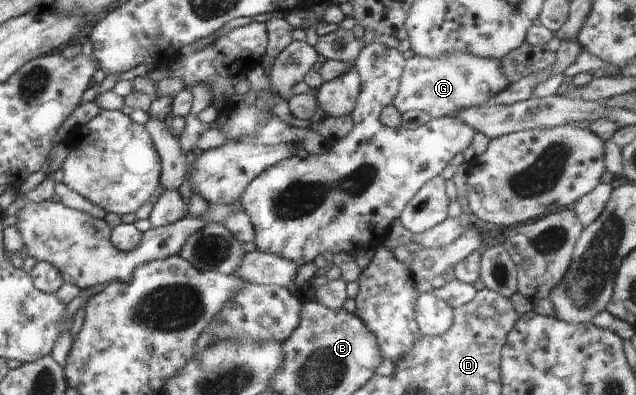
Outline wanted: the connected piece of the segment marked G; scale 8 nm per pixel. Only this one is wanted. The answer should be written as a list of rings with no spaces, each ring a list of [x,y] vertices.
[[[454,52],[440,59],[419,55],[405,58],[404,71],[395,99],[391,103],[400,113],[420,110],[433,118],[451,115],[458,108],[477,106],[492,102],[493,96],[509,85],[500,60],[481,58],[467,53]]]

